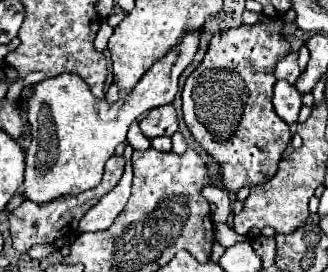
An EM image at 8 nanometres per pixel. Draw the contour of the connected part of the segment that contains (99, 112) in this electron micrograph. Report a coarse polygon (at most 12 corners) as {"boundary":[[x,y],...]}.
{"boundary":[[199,30],[113,104],[59,74],[25,98],[25,200],[95,188],[131,122],[175,100]]}

